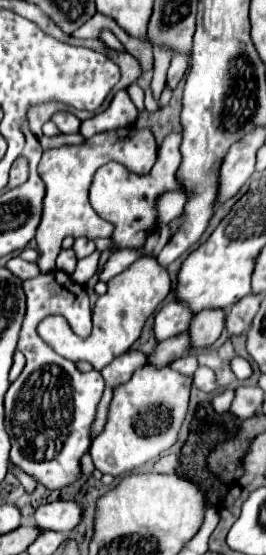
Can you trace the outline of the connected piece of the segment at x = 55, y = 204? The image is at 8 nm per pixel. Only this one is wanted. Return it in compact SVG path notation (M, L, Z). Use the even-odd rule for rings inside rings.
M118 128L118 132L108 130L84 140L78 146L62 146L56 150L46 150L42 154L38 172L46 184L44 198L44 214L36 232L38 242L38 260L42 272L56 270L56 256L62 248L62 240L66 236L84 236L84 238L110 238L114 226L102 220L90 206L88 188L94 172L106 162L120 162L134 174L148 174L156 162L156 140L150 128ZM114 140L114 142L112 142Z

